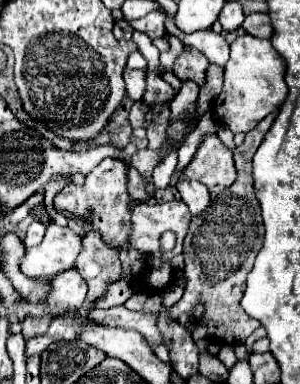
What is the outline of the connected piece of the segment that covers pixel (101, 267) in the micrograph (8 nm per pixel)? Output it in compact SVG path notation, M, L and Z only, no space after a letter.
M87 232L87 236L82 240L81 251L74 268L86 281L87 300L93 303L106 294L109 282L123 278L119 252L117 252L117 262L115 262L115 250L105 246L97 232Z

